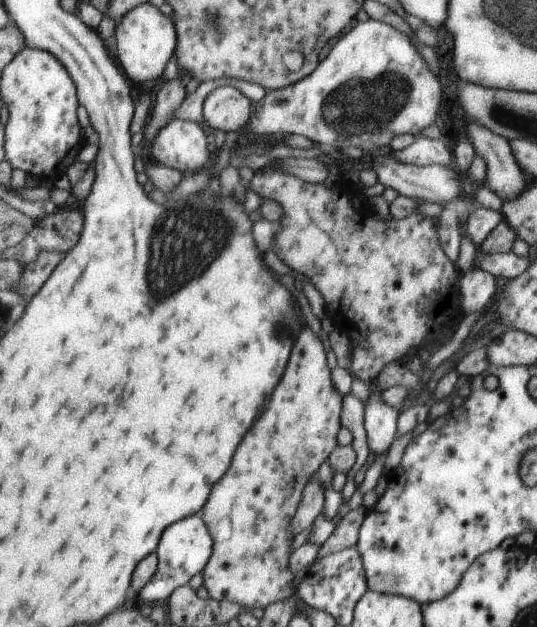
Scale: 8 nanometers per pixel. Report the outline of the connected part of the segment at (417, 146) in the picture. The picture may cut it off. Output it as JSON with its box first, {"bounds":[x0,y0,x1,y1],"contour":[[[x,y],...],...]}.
{"bounds":[393,137,452,165],"contour":[[[417,137],[413,144],[402,149],[393,150],[394,158],[403,163],[414,165],[450,165],[452,162],[452,152],[448,146],[440,139],[429,137]]]}

